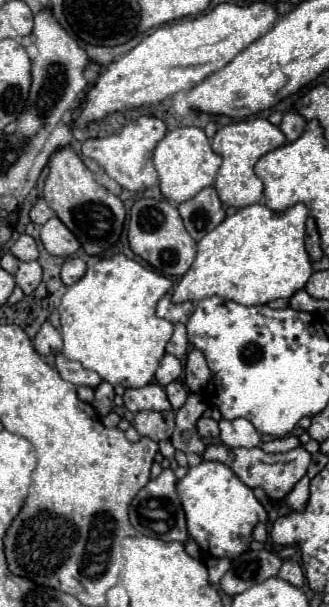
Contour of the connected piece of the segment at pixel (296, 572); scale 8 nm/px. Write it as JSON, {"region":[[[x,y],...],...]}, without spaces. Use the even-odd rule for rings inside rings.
{"region":[[[284,561],[284,563],[282,563],[282,569],[280,569],[280,573],[278,573],[278,577],[284,579],[284,581],[288,581],[288,583],[292,583],[292,585],[298,587],[298,589],[304,585],[302,567],[300,567],[296,561]]]}

